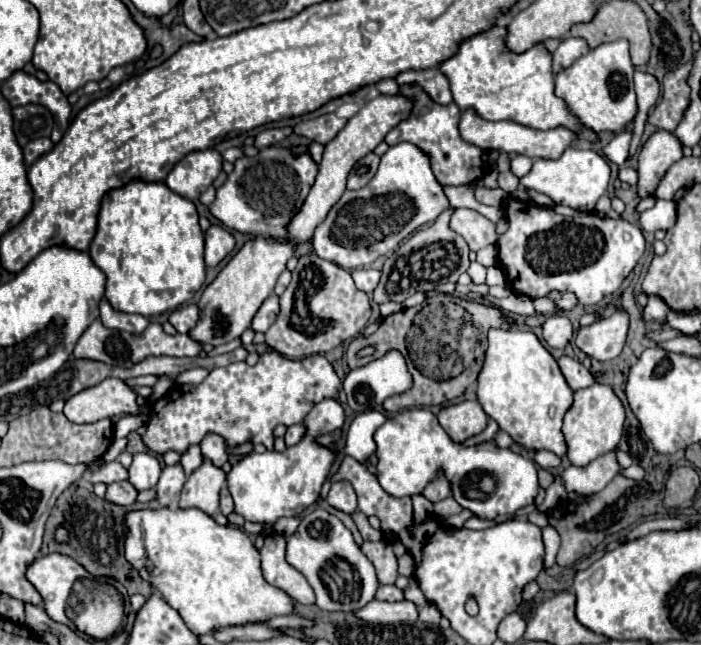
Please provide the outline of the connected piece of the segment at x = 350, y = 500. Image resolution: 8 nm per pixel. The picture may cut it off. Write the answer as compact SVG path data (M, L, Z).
M332 484L330 486L330 492L328 492L328 504L340 512L346 512L346 514L352 514L358 506L356 506L356 496L354 496L354 490L350 488L350 484Z

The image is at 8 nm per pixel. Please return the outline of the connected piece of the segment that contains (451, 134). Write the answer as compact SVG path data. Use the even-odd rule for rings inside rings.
M402 84L400 94L406 98L412 98L412 114L388 132L386 136L388 146L400 144L400 142L410 142L418 146L430 158L430 166L432 166L436 180L446 186L470 184L472 180L478 180L488 172L488 166L482 162L482 150L462 140L462 136L458 134L460 108L454 102L448 106L436 104L418 84Z

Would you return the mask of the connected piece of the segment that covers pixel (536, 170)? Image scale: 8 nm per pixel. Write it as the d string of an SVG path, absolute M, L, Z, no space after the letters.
M568 148L558 160L534 160L532 170L520 178L520 186L546 194L554 200L554 204L564 204L576 210L594 210L598 198L606 192L610 182L610 166L608 162L592 152L582 148Z

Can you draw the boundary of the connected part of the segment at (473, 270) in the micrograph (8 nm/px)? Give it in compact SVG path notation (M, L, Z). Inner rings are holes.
M472 262L470 268L468 268L468 274L472 278L472 284L484 284L484 278L486 278L486 268L478 262Z

